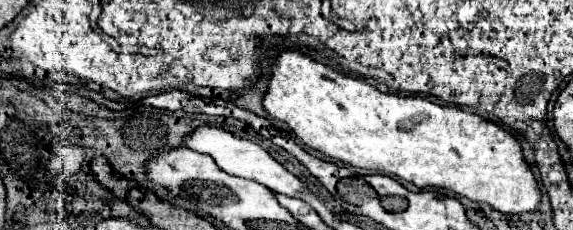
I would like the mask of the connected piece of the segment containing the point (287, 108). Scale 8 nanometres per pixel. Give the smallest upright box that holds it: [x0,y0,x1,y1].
[262,50,542,214]

